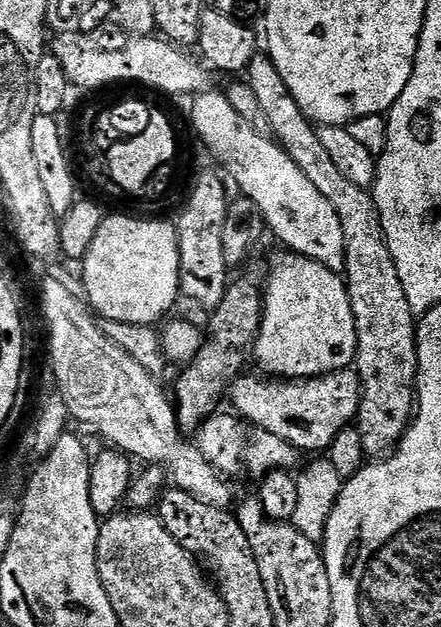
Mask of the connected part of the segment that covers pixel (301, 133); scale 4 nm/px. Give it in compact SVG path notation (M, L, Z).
M257 53L253 57L246 69L245 81L257 96L257 105L261 105L261 113L265 113L275 141L297 161L297 169L313 181L321 197L325 197L325 201L337 209L337 217L341 217L347 262L345 282L357 329L353 369L363 386L357 428L367 457L386 456L399 446L417 407L419 336L417 316L409 305L409 297L405 297L405 285L401 285L393 253L389 253L374 194L368 188L353 185L353 181L337 169L333 157L329 157L321 145L316 124L299 108L293 93L289 93L289 85L285 85L270 55Z

